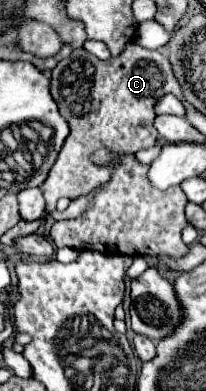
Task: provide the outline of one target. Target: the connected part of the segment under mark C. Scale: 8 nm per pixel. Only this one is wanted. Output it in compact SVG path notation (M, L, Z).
M129 42L123 54L119 54L119 58L109 60L99 60L85 48L79 48L53 68L51 96L57 102L61 116L69 122L71 132L47 180L41 184L47 216L55 210L59 198L75 200L91 192L95 186L109 182L117 161L104 168L96 166L91 162L93 150L107 148L123 156L135 154L141 148L157 144L157 130L153 126L153 106L163 94L169 92L185 100L169 60L161 52L147 50L135 42Z

